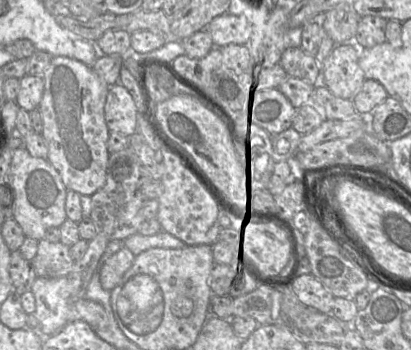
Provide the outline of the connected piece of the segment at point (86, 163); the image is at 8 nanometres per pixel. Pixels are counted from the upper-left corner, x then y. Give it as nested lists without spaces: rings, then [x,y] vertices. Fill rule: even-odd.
[[[53,56],[49,66],[42,74],[44,91],[37,110],[42,118],[42,131],[47,147],[47,160],[56,169],[67,190],[91,196],[105,183],[109,172],[109,155],[112,151],[108,142],[111,131],[105,119],[105,103],[109,85],[102,80],[91,66],[76,59]]]

